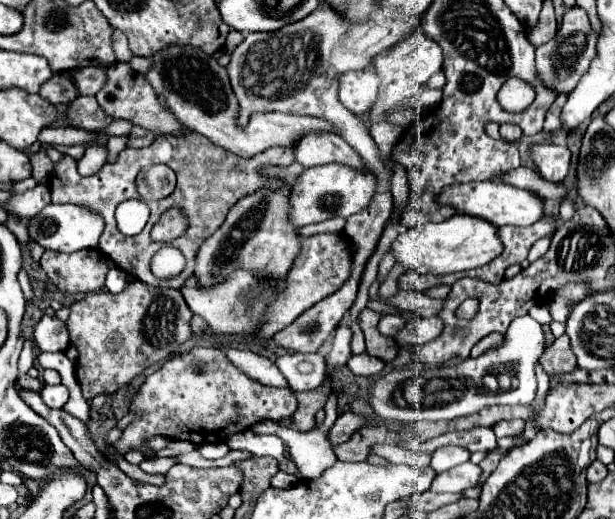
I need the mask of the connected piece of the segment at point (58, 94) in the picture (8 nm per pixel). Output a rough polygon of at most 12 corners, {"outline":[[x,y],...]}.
{"outline":[[54,73],[38,95],[58,105],[78,95],[70,77]]}

